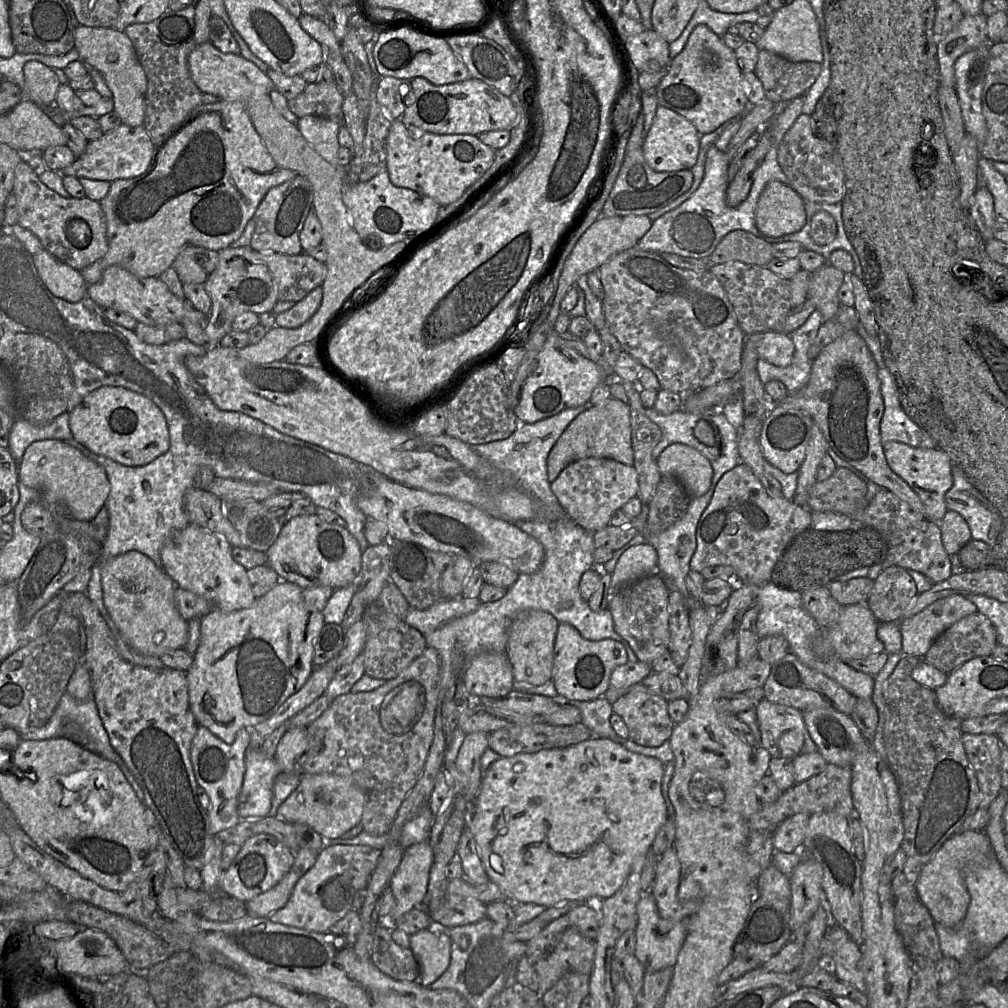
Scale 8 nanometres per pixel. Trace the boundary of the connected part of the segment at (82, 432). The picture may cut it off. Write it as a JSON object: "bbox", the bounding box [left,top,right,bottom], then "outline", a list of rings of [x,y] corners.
{"bbox":[70,386,170,466],"outline":[[[104,386],[89,393],[70,413],[70,429],[74,439],[93,453],[124,466],[145,466],[170,447],[167,422],[159,407],[123,387]]]}

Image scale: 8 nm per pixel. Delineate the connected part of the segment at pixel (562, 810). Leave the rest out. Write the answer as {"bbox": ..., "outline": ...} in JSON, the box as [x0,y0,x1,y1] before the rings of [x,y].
{"bbox":[469,736,668,908],"outline":[[[595,736],[568,747],[500,757],[484,771],[481,787],[469,817],[469,828],[474,835],[489,879],[500,887],[506,899],[512,901],[513,904],[533,903],[549,908],[562,901],[591,903],[609,898],[622,886],[632,871],[636,859],[646,858],[651,853],[652,842],[668,818],[667,806],[661,793],[664,770],[665,765],[655,757],[631,752],[621,743]]]}

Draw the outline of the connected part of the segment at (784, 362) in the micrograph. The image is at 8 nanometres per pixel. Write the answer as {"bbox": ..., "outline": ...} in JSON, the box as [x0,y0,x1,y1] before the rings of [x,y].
{"bbox":[746,331,794,367],"outline":[[[766,331],[746,335],[746,340],[753,342],[759,359],[764,359],[775,366],[786,367],[792,360],[794,344],[790,334]]]}

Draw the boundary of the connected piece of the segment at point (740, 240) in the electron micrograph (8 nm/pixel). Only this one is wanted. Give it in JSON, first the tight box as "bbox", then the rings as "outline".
{"bbox":[708,230,773,266],"outline":[[[744,230],[725,235],[708,258],[710,265],[740,261],[746,264],[767,266],[773,260],[773,245],[761,237]]]}

